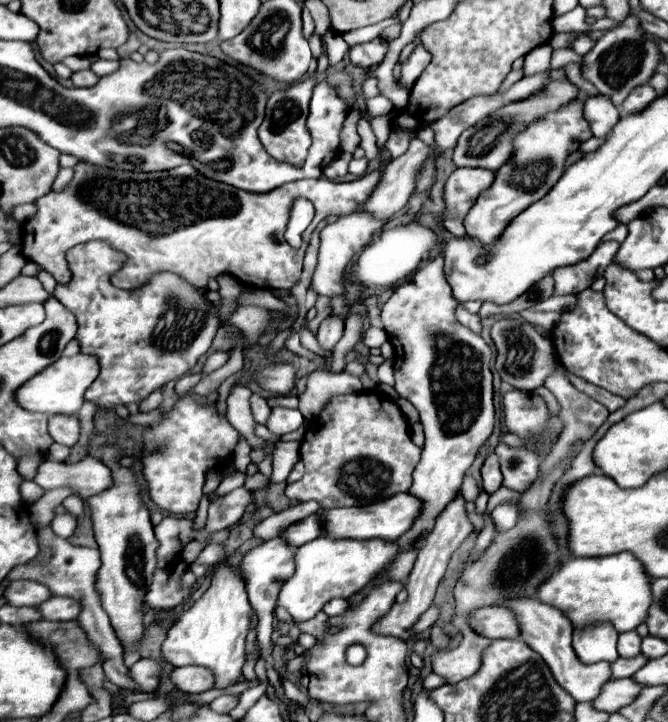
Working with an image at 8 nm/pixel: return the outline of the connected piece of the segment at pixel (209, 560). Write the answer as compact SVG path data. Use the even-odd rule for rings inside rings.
M210 544L210 546L206 546L202 552L200 552L200 556L196 558L194 564L204 563L210 564L210 566L216 566L220 560L222 560L222 546L220 544Z

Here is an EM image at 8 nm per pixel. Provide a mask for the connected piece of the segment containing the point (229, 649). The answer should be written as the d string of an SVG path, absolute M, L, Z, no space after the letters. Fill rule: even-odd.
M216 568L212 586L168 630L162 644L162 656L175 667L196 665L212 670L214 688L224 690L242 676L251 622L252 606L244 592L240 572L236 568Z

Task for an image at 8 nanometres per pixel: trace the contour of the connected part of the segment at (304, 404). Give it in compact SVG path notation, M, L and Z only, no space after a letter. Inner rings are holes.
M316 370L308 376L306 392L300 396L298 410L306 420L312 420L332 396L354 392L360 392L360 380L352 374L332 374L328 370Z

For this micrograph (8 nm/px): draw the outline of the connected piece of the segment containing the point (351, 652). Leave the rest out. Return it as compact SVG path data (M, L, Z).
M350 646L346 652L346 660L350 664L362 664L366 658L366 650L362 646Z

